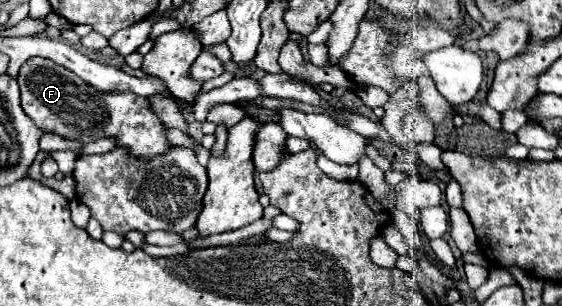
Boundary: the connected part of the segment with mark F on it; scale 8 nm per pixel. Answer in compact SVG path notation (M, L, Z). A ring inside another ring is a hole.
M47 58L27 60L21 66L17 82L21 88L21 108L43 132L51 132L67 140L79 140L83 144L99 138L115 138L119 148L127 148L131 156L141 160L163 156L173 148L165 134L167 128L151 110L149 98L135 96L133 92L101 92L91 88L71 70Z

